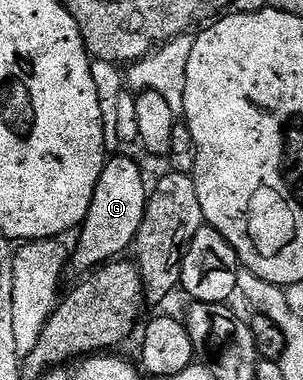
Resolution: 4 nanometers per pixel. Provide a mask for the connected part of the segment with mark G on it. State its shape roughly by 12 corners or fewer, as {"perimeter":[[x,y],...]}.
{"perimeter":[[128,156],[104,165],[70,264],[133,247],[150,192]]}

